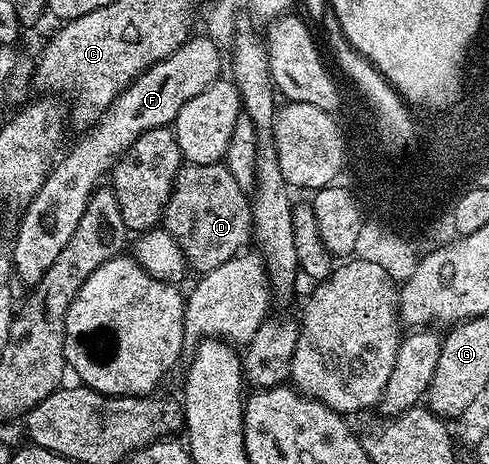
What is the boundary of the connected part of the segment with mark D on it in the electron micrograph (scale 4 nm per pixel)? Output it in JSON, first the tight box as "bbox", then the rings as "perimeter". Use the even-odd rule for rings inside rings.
{"bbox":[163,162,253,273],"perimeter":[[[223,162],[210,165],[194,165],[189,163],[181,166],[172,186],[168,203],[164,206],[163,230],[169,231],[178,241],[182,253],[188,259],[188,266],[193,272],[203,273],[210,269],[218,269],[218,265],[226,265],[236,255],[245,250],[247,243],[253,242],[252,237],[252,204],[249,192],[244,191],[234,181],[230,169]]]}

